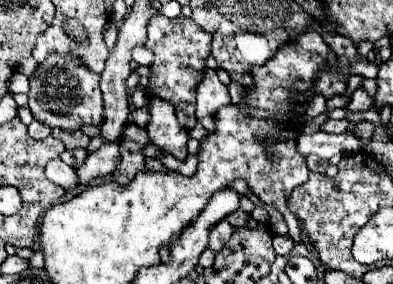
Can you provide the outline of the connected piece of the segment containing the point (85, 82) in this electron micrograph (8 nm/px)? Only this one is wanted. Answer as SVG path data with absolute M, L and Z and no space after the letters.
M50 56L34 76L30 76L30 110L36 120L48 126L60 126L66 130L78 130L82 124L102 124L102 94L98 86L98 74L80 66L74 58Z

